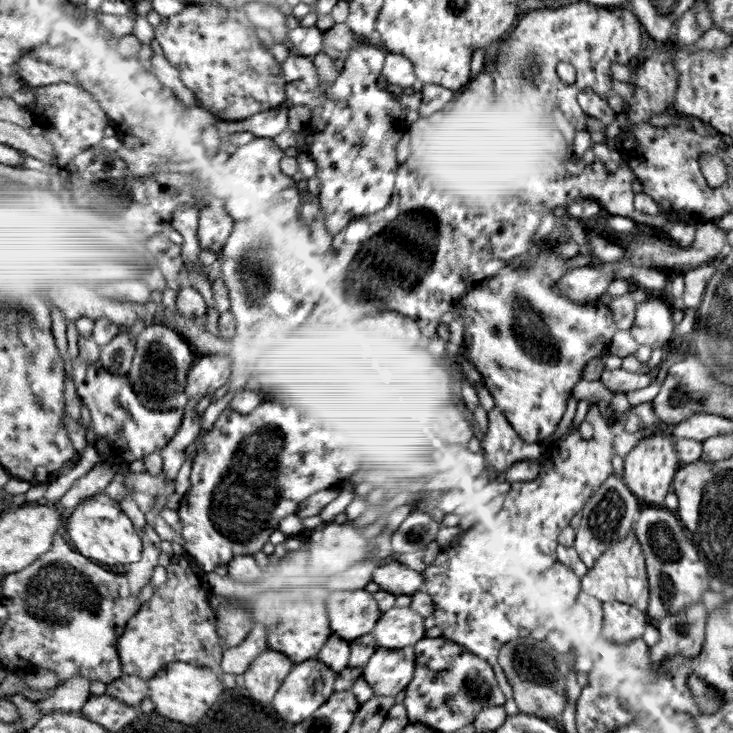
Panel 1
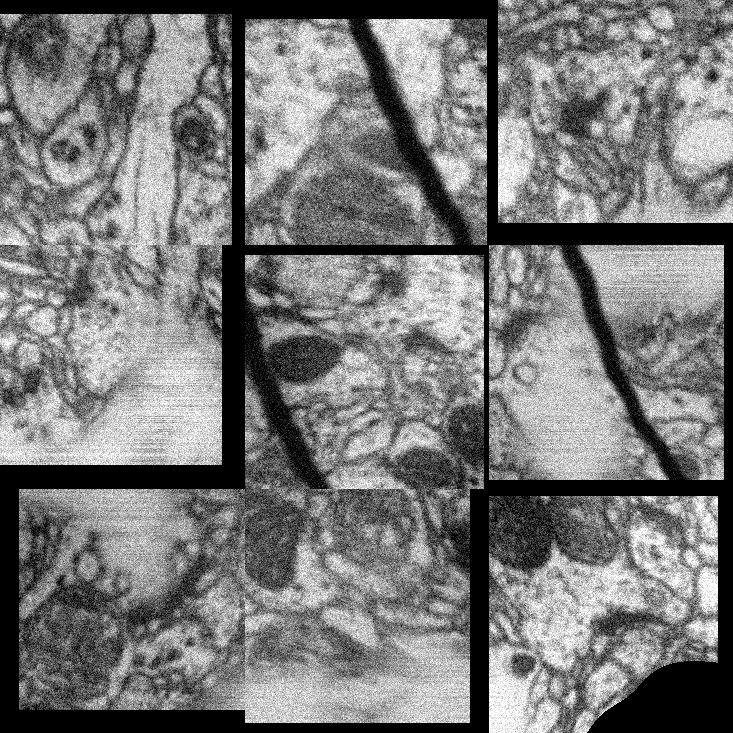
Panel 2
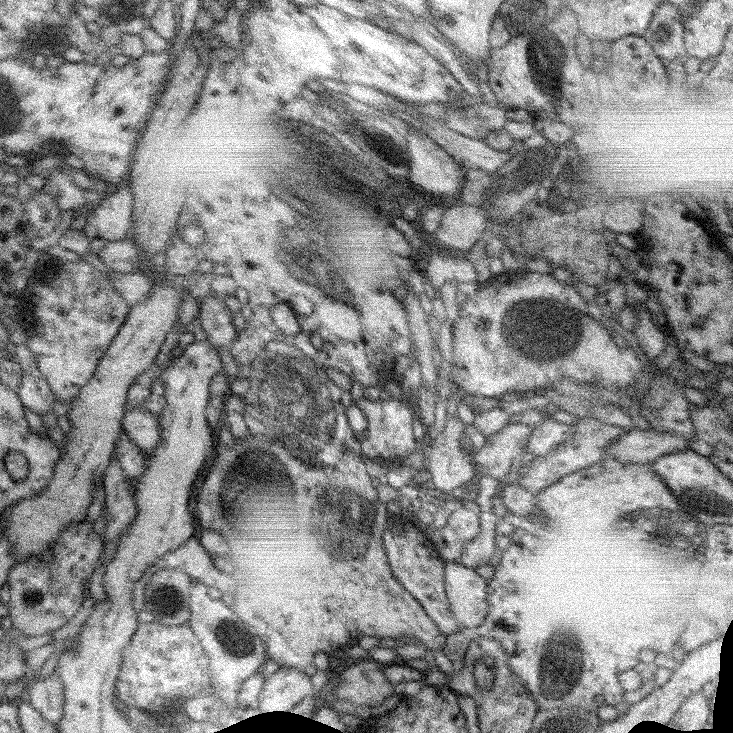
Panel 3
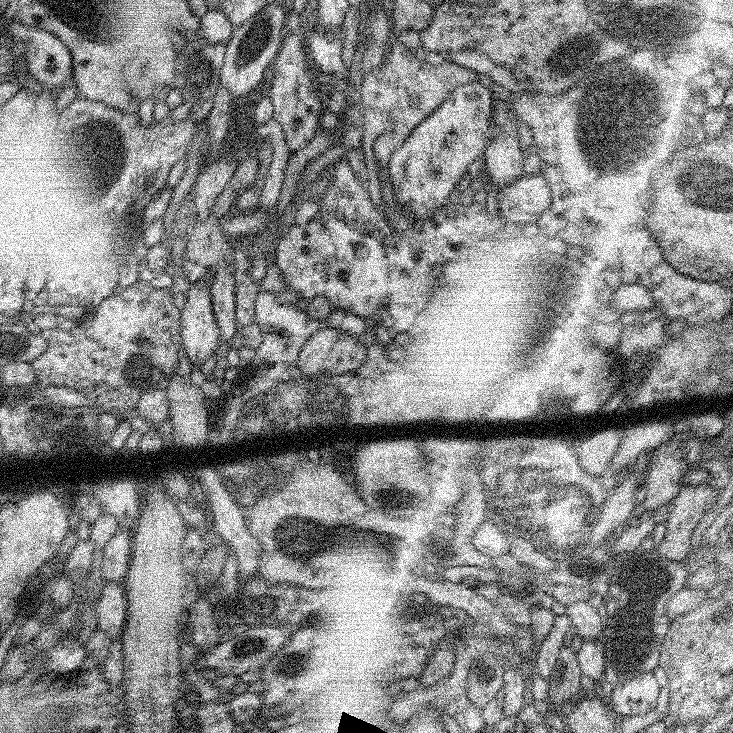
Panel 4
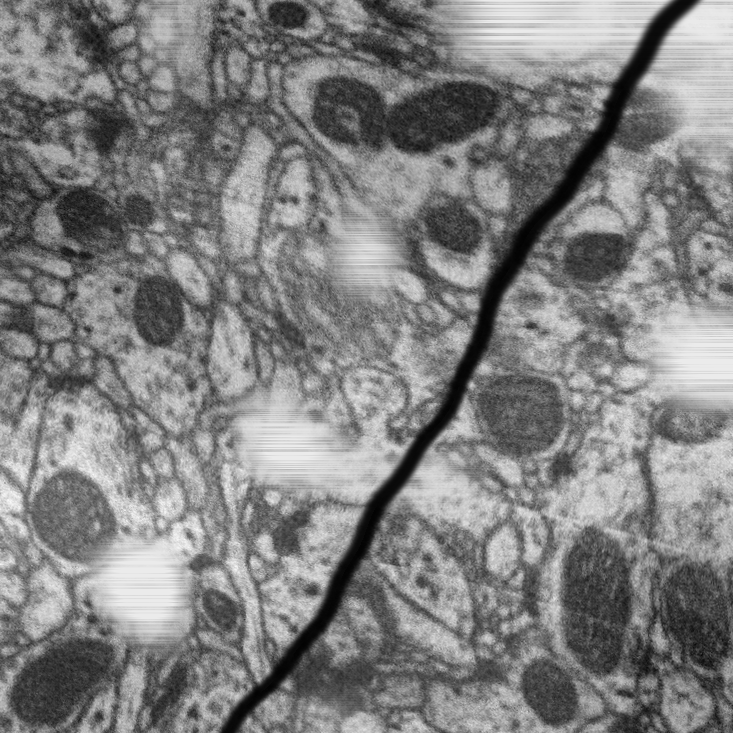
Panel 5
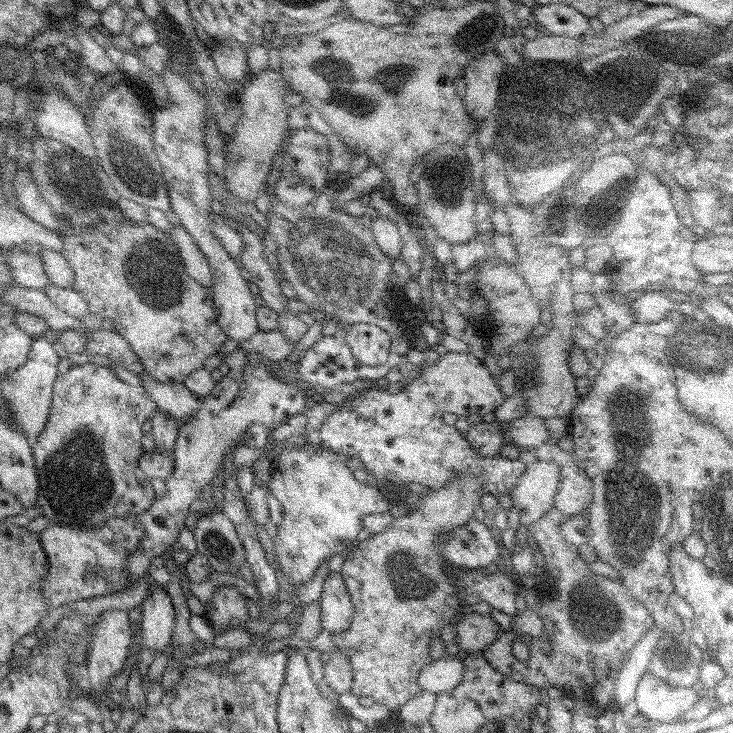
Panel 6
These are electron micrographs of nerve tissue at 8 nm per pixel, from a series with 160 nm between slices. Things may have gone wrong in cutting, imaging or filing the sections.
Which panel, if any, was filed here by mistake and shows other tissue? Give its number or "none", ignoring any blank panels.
1

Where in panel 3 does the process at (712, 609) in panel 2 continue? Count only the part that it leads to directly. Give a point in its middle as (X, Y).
(464, 588)

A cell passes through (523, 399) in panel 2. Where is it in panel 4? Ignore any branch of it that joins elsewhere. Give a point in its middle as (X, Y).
(615, 132)

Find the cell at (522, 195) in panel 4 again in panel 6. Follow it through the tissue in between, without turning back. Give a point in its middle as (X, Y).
(571, 498)

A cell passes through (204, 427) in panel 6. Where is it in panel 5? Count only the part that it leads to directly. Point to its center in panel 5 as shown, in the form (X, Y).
(43, 690)

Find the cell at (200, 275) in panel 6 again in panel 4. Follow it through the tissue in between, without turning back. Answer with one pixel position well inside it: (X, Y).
(154, 407)

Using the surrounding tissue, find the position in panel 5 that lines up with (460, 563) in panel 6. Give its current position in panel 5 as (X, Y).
(422, 612)

